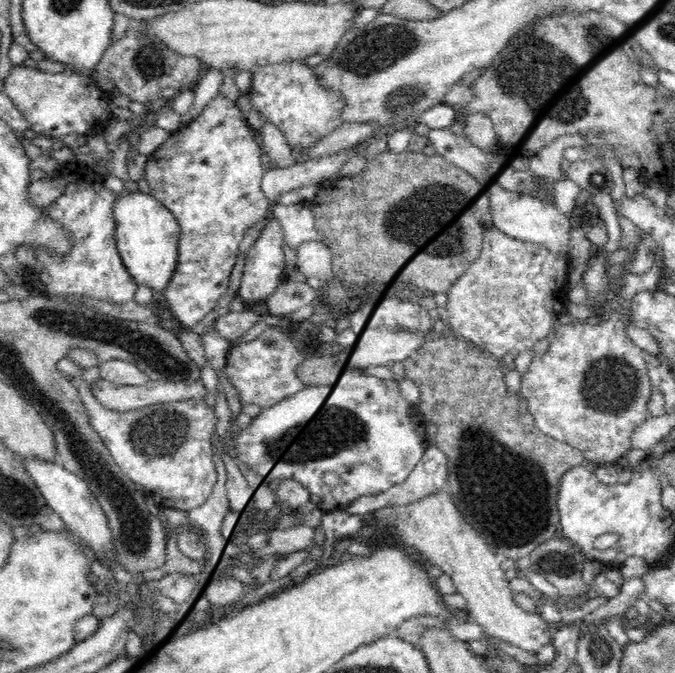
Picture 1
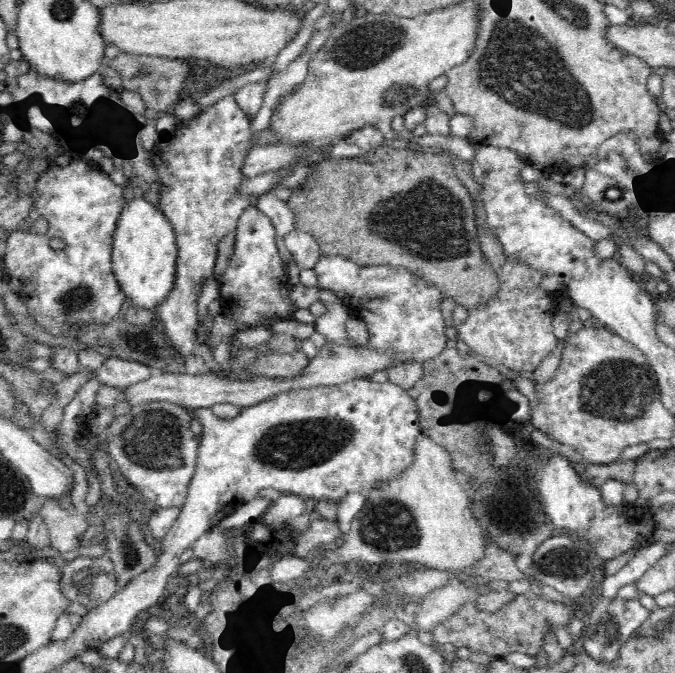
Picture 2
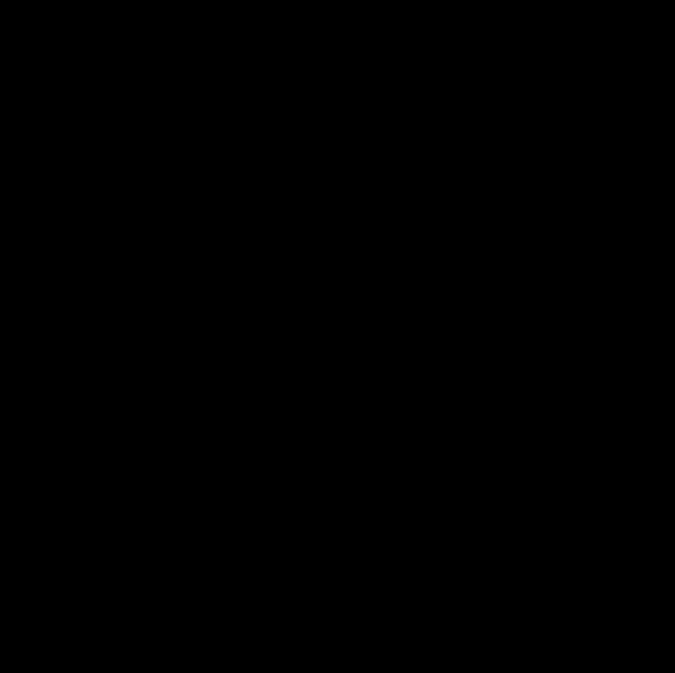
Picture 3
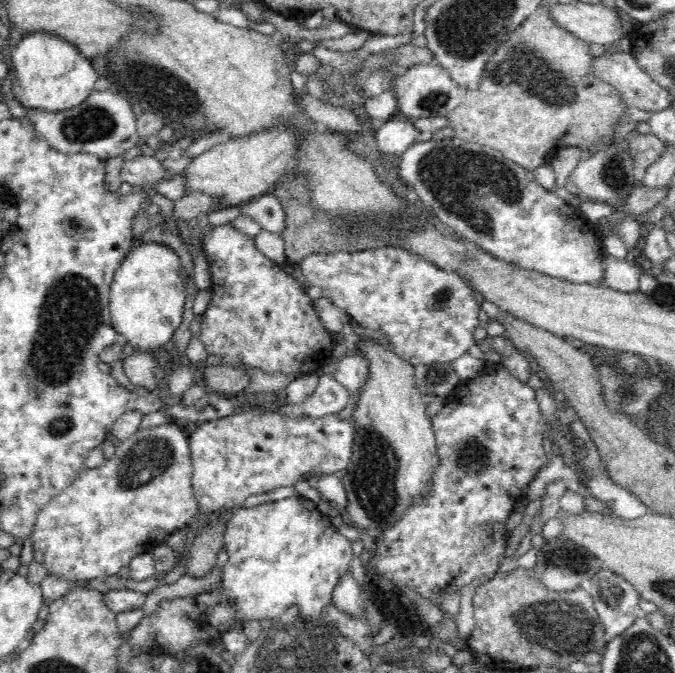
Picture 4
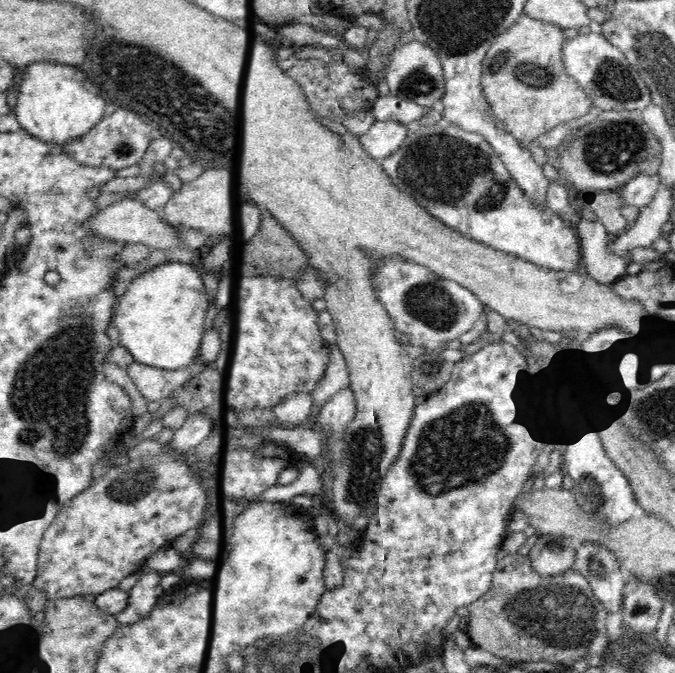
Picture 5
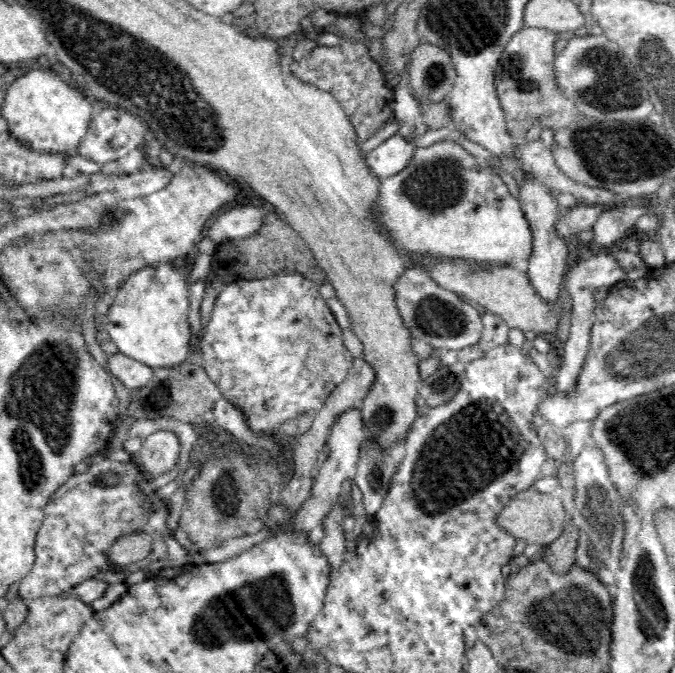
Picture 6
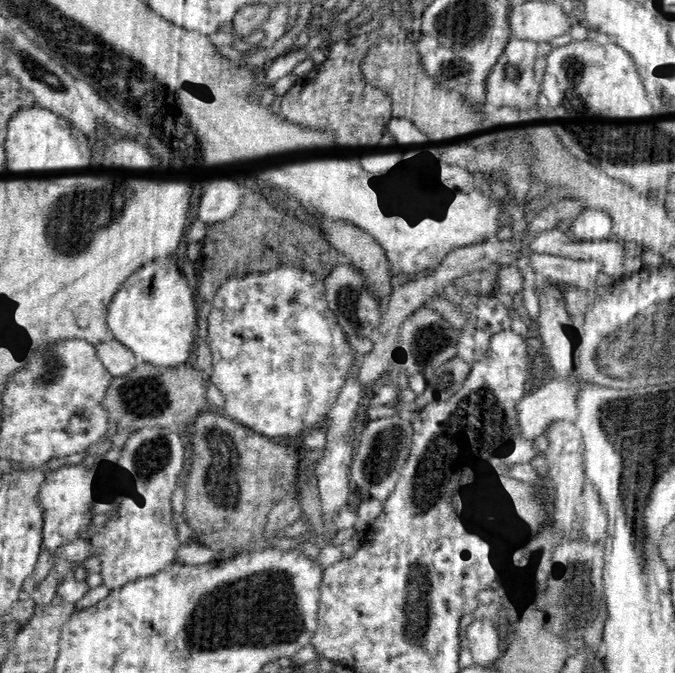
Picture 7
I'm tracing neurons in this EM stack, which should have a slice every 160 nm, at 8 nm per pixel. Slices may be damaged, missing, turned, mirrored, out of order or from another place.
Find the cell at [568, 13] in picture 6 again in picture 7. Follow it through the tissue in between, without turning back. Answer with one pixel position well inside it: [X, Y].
[534, 19]

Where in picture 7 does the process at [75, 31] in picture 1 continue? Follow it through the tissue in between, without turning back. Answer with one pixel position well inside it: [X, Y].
[44, 155]

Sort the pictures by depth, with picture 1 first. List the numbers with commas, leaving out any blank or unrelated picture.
1, 2, 4, 5, 6, 7

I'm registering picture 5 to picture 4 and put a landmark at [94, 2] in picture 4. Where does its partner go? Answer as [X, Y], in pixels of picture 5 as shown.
[107, 11]

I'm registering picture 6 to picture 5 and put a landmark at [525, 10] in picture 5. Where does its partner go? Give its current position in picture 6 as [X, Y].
[533, 19]

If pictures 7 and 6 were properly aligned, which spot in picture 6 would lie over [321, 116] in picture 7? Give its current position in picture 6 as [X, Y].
[320, 93]

